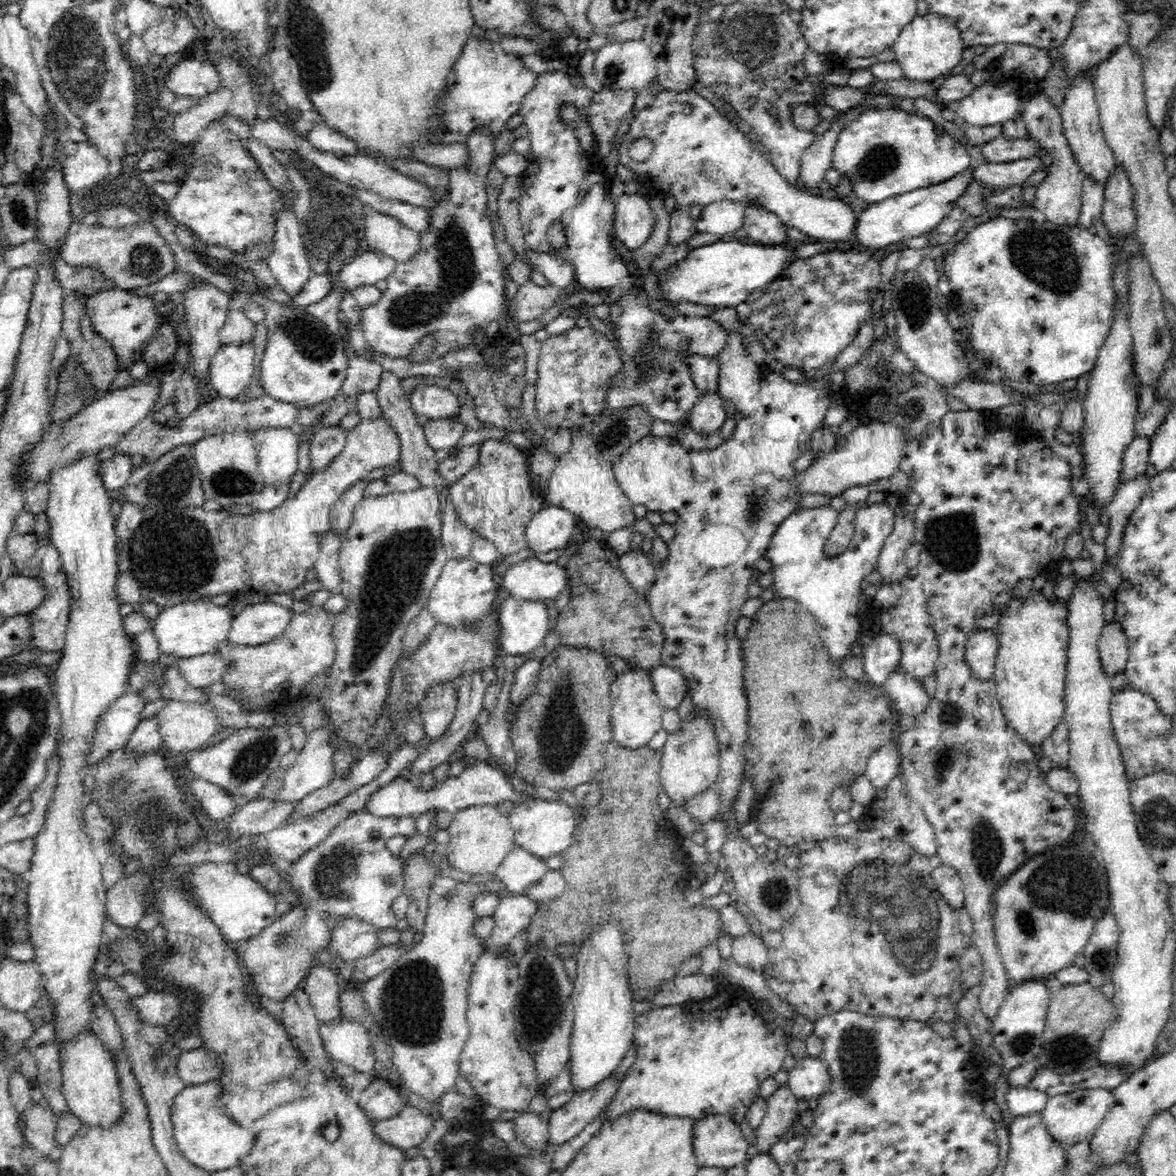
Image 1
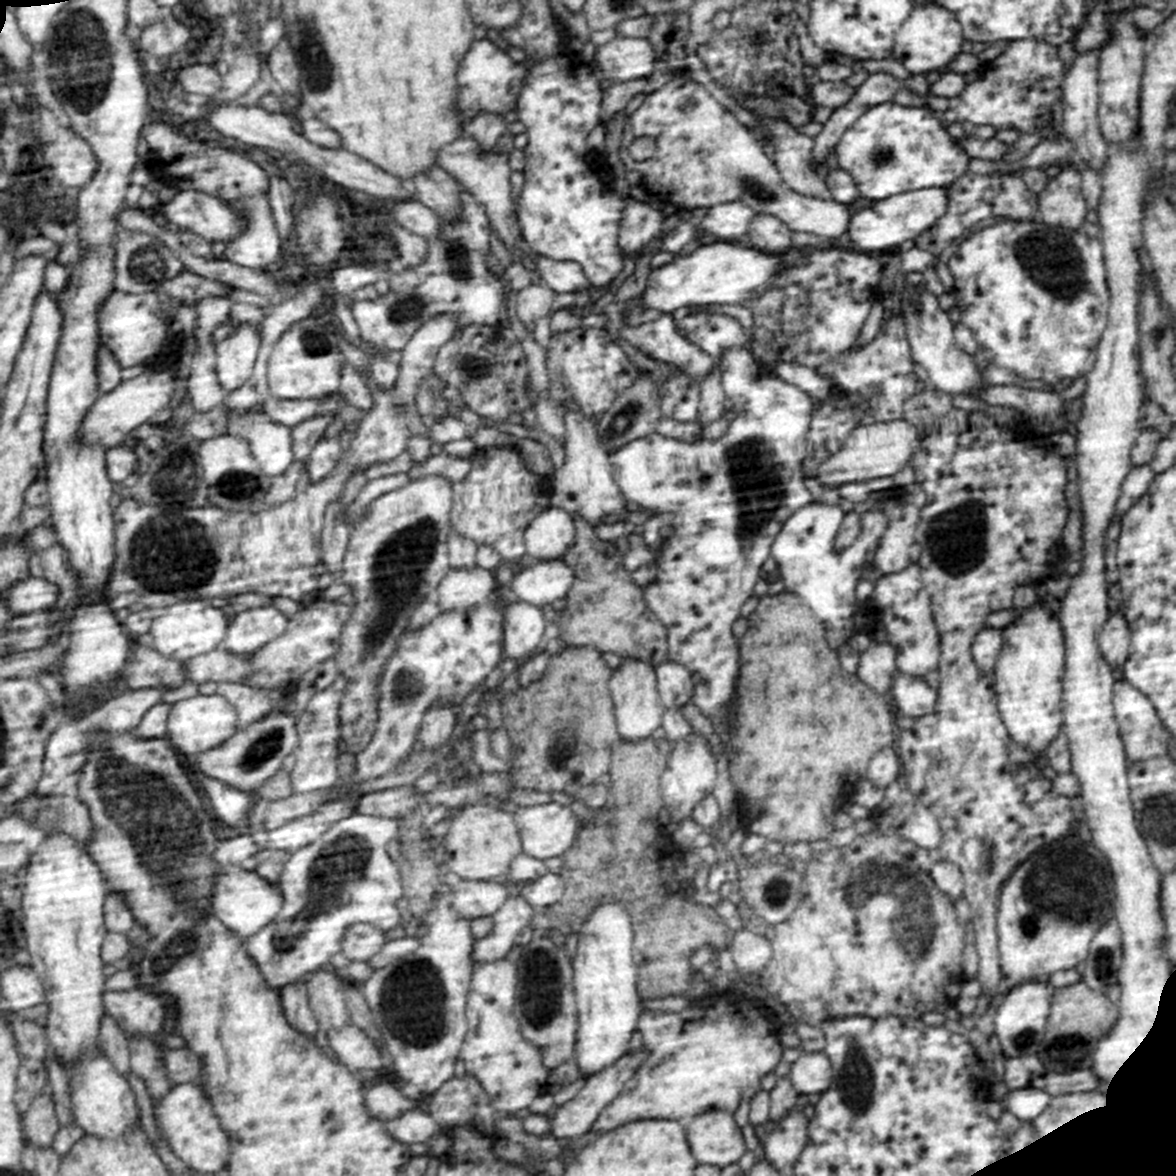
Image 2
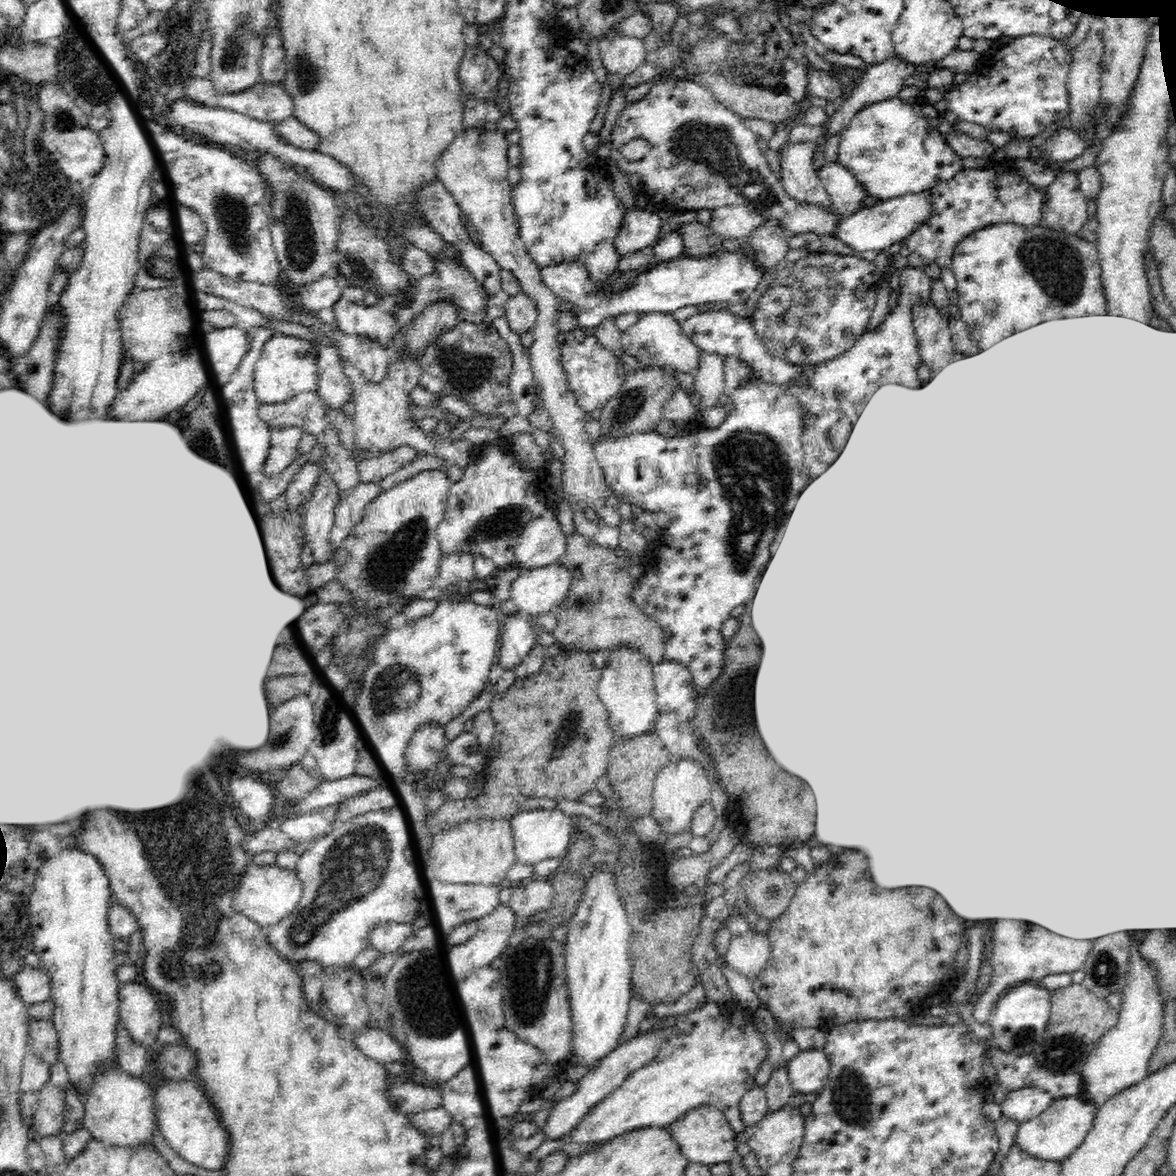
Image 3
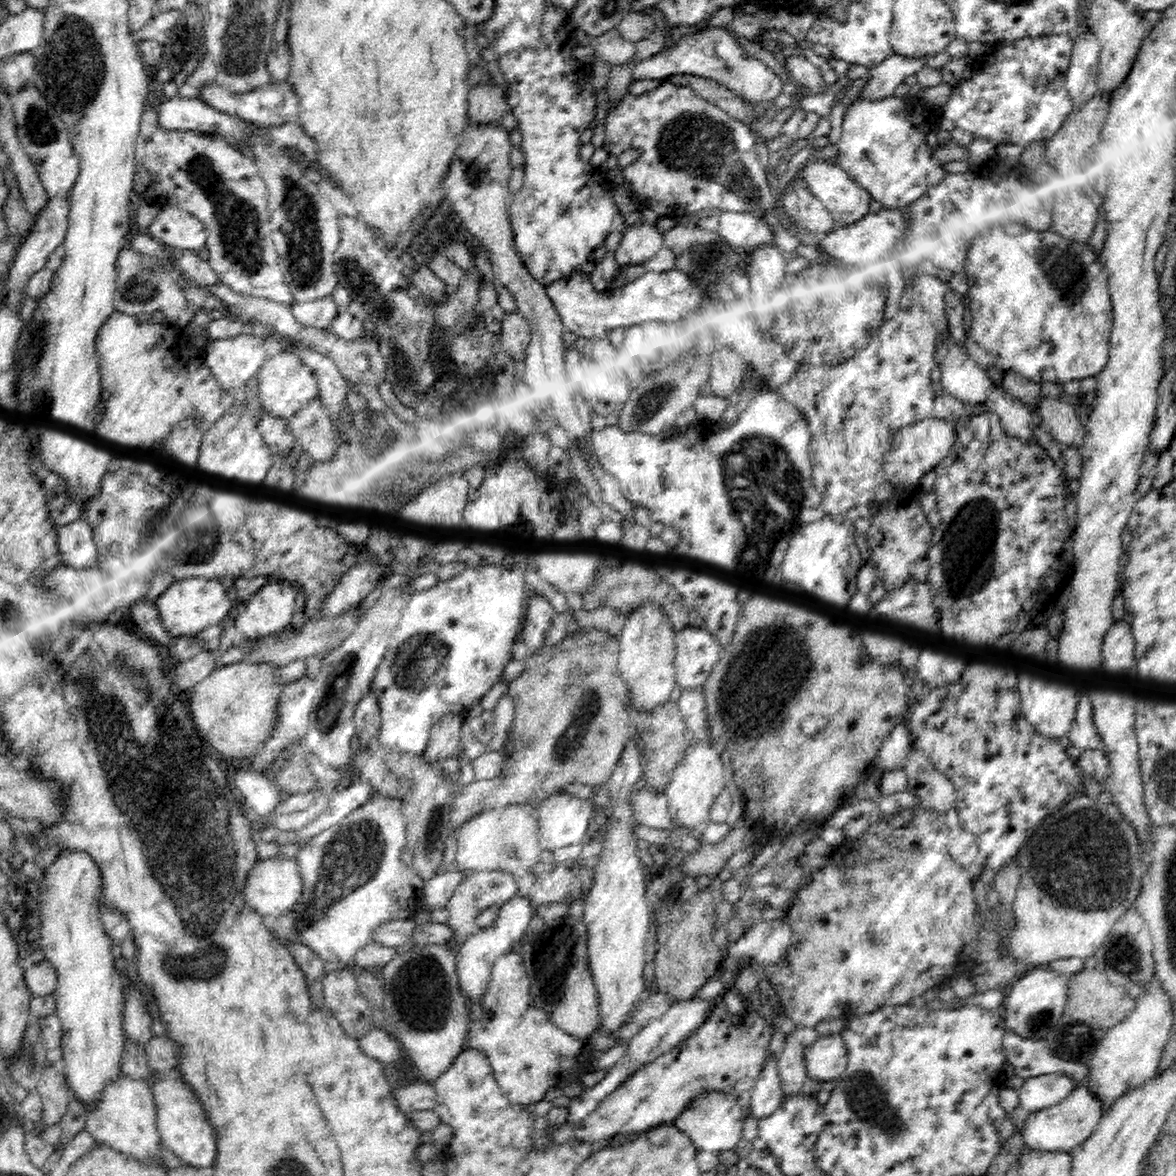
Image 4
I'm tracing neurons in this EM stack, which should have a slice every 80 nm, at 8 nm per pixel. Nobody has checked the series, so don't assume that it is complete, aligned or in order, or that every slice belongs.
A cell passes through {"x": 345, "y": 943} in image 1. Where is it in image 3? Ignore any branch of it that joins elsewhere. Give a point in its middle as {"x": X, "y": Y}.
{"x": 387, "y": 938}

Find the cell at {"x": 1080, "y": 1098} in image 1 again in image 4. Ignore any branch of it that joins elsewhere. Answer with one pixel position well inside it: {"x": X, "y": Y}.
{"x": 1064, "y": 1127}

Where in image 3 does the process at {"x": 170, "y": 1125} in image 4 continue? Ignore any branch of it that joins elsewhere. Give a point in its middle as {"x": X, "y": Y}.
{"x": 187, "y": 1118}

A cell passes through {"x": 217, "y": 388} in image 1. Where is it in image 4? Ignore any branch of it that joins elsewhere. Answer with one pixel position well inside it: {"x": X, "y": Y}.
{"x": 233, "y": 363}

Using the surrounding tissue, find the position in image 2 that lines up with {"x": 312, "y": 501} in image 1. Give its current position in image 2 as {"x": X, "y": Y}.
{"x": 312, "y": 501}

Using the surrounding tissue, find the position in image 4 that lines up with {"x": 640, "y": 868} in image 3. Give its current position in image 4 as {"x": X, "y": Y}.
{"x": 656, "y": 853}

